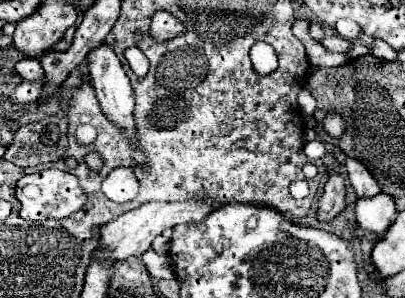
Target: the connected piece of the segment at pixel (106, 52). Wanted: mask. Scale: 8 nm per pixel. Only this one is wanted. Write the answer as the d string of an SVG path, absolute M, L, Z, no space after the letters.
M105 42L89 52L89 74L105 116L125 128L127 136L133 138L133 88L119 58Z

